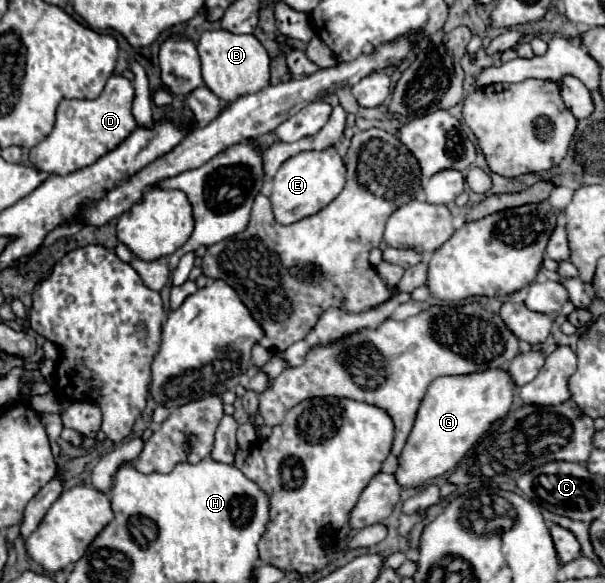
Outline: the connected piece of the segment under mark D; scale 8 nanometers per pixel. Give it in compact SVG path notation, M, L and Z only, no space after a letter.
M110 76L104 92L96 100L62 100L50 136L30 150L30 162L38 170L60 176L94 164L100 156L114 150L138 126L132 116L132 100L134 88L124 76Z

